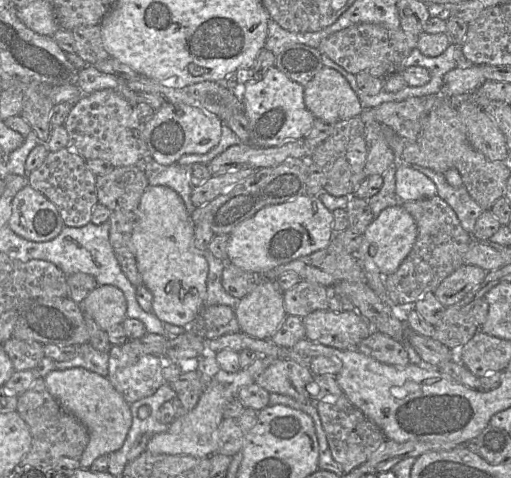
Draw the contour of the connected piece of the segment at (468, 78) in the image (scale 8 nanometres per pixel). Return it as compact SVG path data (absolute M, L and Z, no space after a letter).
M461 64L444 75L442 93L448 97L467 94L485 81L480 65Z

